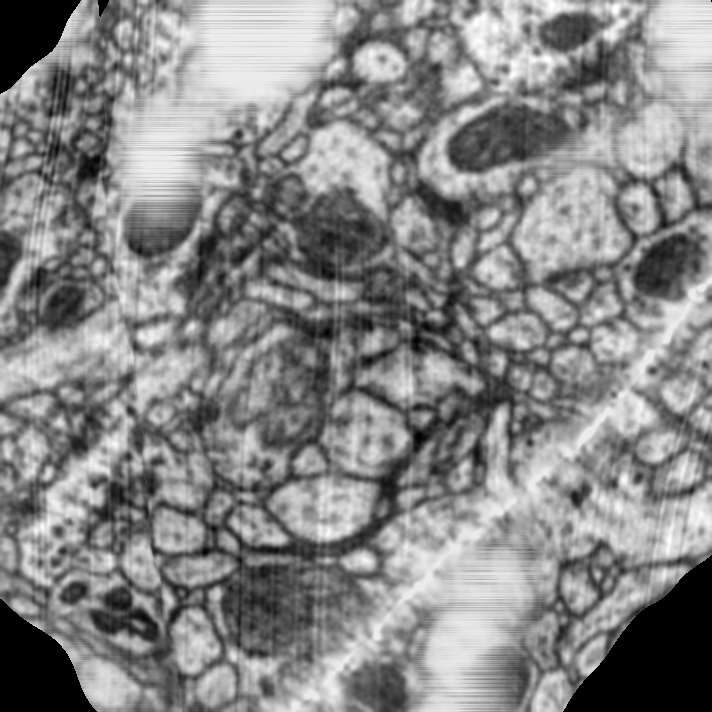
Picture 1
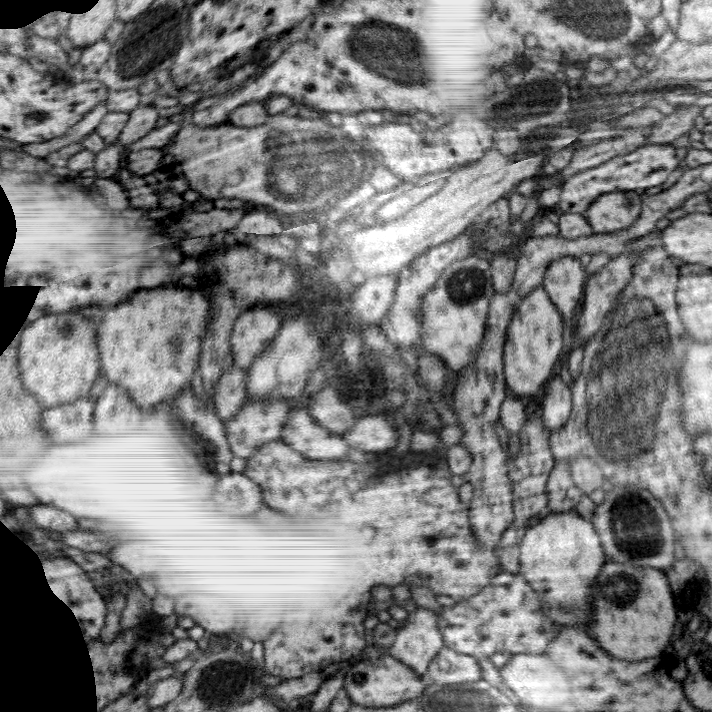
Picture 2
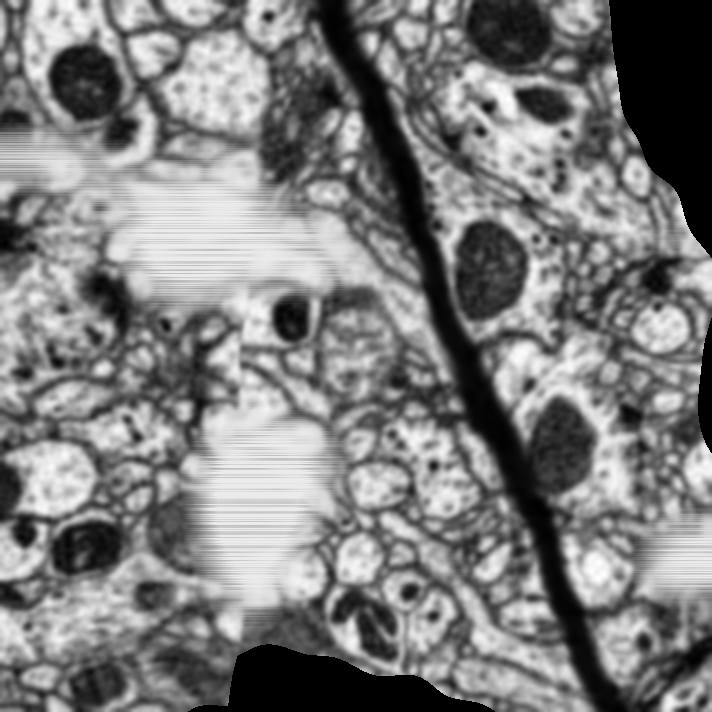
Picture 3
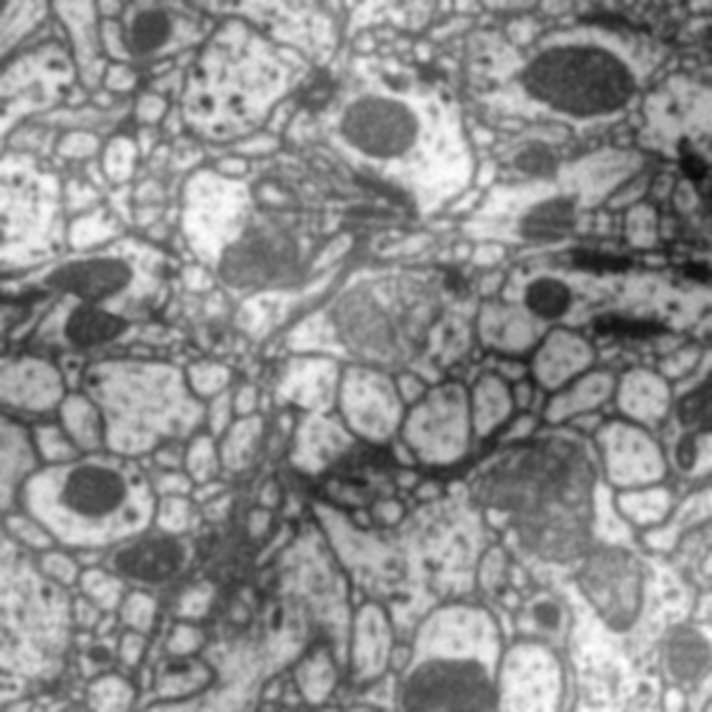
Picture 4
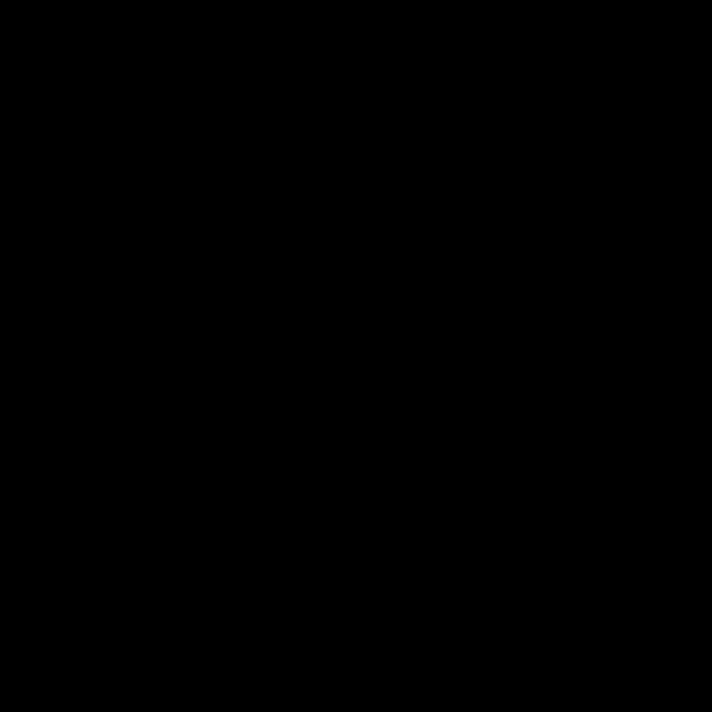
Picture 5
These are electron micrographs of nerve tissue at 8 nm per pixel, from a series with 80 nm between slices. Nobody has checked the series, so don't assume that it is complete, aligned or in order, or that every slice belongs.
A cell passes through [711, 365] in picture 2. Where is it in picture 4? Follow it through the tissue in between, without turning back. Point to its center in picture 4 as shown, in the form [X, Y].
[649, 508]

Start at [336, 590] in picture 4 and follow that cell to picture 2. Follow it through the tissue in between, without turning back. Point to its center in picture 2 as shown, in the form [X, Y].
[379, 526]

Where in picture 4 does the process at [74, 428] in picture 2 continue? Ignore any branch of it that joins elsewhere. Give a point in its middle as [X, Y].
[54, 446]

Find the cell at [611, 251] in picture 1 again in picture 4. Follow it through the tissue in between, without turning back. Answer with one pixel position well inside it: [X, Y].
[145, 404]

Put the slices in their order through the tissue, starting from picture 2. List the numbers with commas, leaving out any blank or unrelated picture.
2, 3, 1, 4

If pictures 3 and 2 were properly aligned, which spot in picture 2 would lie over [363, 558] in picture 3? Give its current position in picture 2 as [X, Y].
[702, 237]

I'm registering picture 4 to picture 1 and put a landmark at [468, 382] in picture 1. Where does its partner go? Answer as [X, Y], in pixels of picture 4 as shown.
[307, 446]

